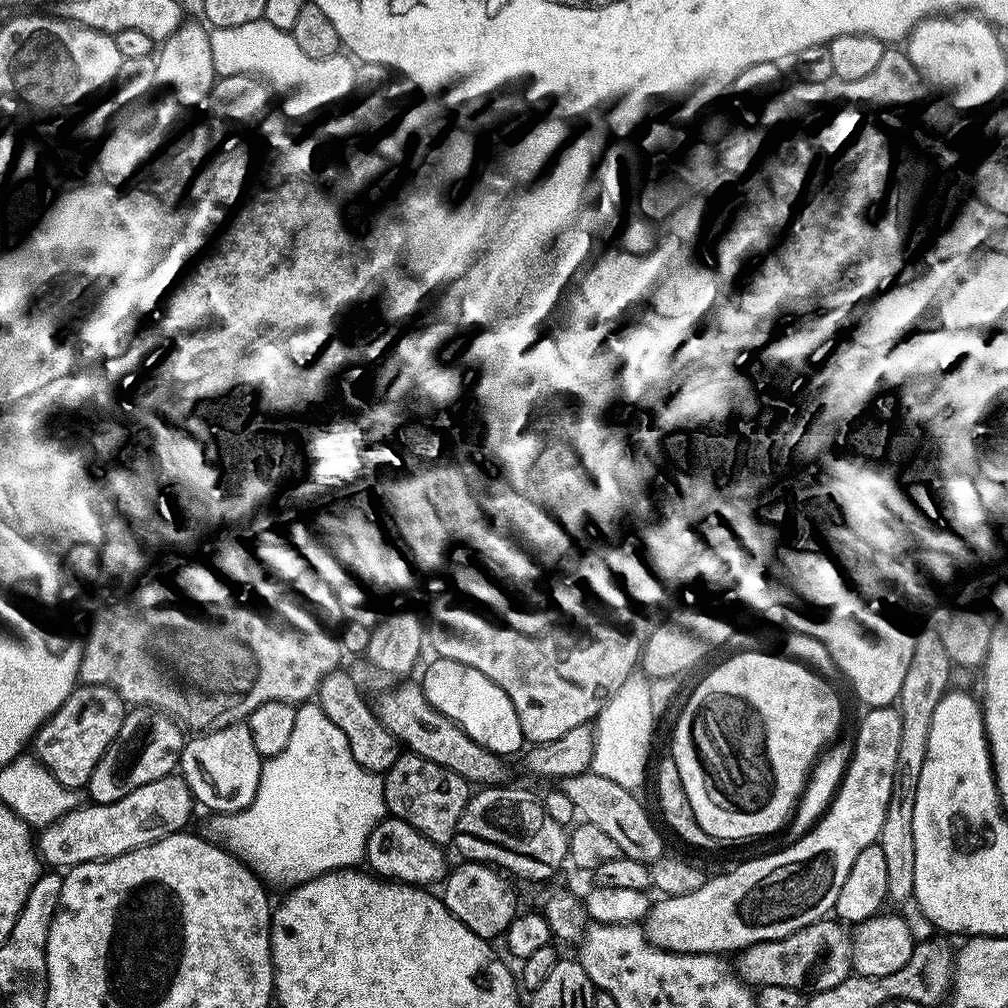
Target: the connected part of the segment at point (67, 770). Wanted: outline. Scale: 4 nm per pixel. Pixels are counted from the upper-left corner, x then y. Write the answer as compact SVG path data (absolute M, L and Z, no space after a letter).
M87 684L76 691L47 722L40 725L34 737L34 755L52 771L54 778L67 788L83 789L92 772L114 742L126 715L120 693L105 684Z

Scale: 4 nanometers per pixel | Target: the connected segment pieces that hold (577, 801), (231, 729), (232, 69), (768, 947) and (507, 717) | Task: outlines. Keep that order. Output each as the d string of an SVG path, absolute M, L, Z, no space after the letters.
M591 770L560 780L558 788L570 798L585 823L598 827L598 830L609 835L617 843L625 859L652 866L665 857L664 840L631 789L619 786L618 783L596 775Z
M247 723L228 724L225 728L205 731L205 736L196 736L185 743L180 752L178 772L184 777L192 795L201 796L244 796L256 795L260 785L262 757L254 746Z
M263 18L242 22L242 26L212 28L208 41L217 77L233 76L241 72L244 76L255 76L263 80L275 95L277 92L284 99L282 112L289 121L304 120L346 99L352 88L357 87L357 65L347 55L309 58L307 54L302 54L291 32L278 30L278 26L270 26L270 22Z
M825 918L781 940L751 944L739 953L740 961L735 961L734 968L749 986L786 986L797 990L808 987L808 990L822 992L839 986L853 971L852 941L843 923Z
M443 658L433 661L424 672L424 680L422 679L422 687L430 706L450 718L471 740L478 742L495 756L509 758L516 751L519 753L526 741L518 722L518 714L514 710L514 702L506 698L506 690L490 682L490 678L486 678L482 670L474 670L474 666Z

